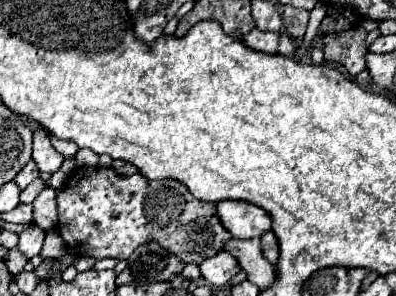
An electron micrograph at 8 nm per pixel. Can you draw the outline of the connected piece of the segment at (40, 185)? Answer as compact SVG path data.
M36 178L36 180L30 182L30 186L20 194L20 202L24 202L24 204L32 204L34 198L36 198L42 190L44 190L44 182L42 182L42 178Z

